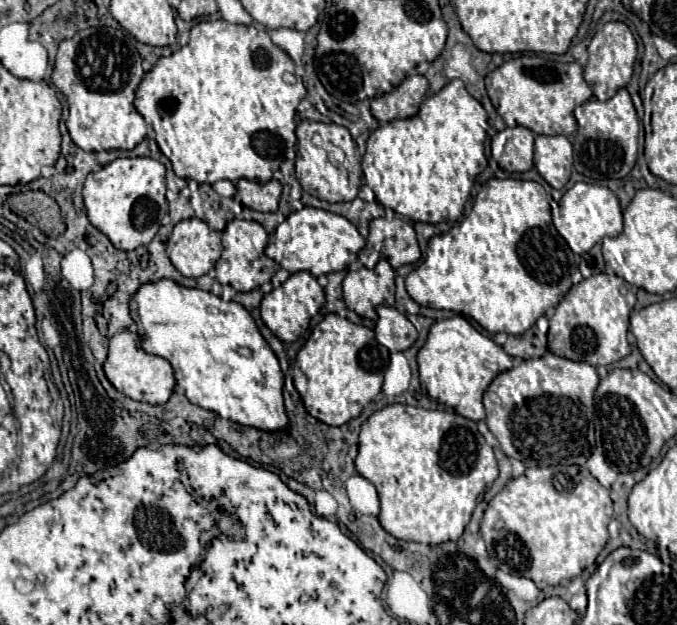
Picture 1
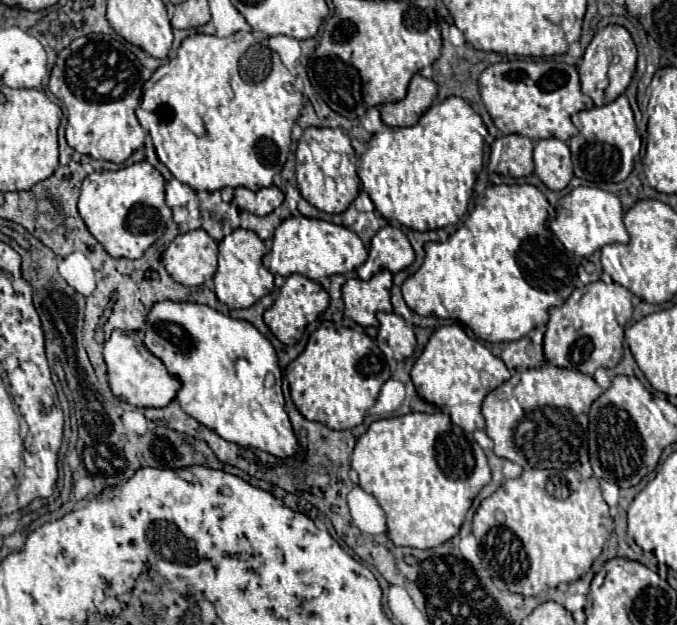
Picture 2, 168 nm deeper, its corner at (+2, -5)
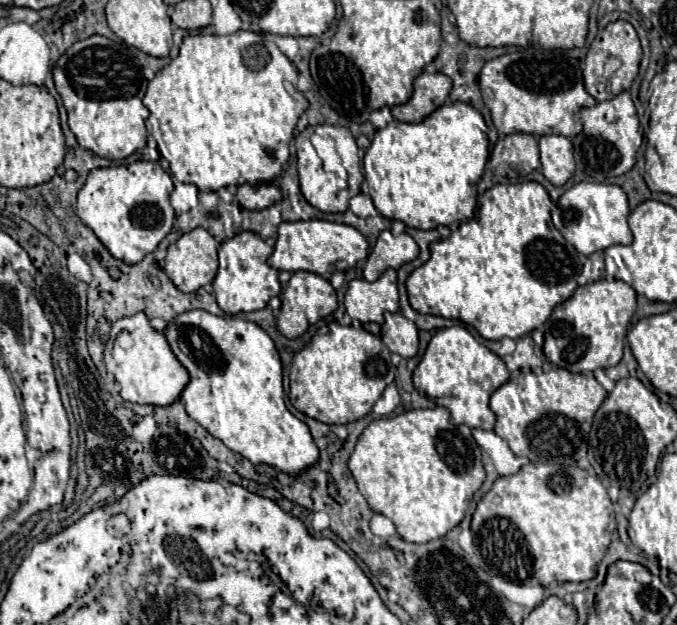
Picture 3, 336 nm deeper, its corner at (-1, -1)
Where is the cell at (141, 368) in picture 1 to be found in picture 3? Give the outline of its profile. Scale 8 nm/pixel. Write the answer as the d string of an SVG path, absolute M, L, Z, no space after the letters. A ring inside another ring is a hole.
M144 313L118 319L112 325L110 341L104 349L104 365L106 371L112 373L118 381L120 397L130 403L168 407L180 397L182 389L190 381L188 371L174 357L166 337L150 325Z

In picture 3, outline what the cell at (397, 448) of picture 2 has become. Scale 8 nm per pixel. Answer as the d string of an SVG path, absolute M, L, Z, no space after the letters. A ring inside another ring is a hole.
M444 407L410 409L396 417L372 421L358 437L348 467L370 509L374 513L388 517L394 523L398 535L404 541L412 543L426 543L432 539L440 539L448 531L452 531L464 519L464 513L474 493L486 479L480 459L480 447L472 439L470 427L452 425L450 413Z

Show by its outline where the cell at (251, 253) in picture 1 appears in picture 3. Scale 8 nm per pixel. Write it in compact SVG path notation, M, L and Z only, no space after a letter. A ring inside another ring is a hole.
M242 231L220 245L218 249L220 269L216 273L212 287L214 287L214 297L218 301L218 307L226 315L264 309L272 297L280 295L282 287L278 281L278 271L268 265L270 255L272 255L272 247L266 245L264 239L260 239L252 231Z

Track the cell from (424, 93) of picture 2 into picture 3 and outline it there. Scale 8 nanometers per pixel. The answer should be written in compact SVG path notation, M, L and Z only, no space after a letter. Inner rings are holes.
M422 73L414 81L414 95L408 103L392 107L392 115L398 121L420 123L434 109L446 103L448 93L452 89L452 79L444 73Z

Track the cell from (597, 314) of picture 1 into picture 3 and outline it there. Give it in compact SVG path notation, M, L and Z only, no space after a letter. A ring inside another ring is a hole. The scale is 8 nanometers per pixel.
M600 279L578 287L574 295L560 303L546 321L544 355L546 359L572 373L586 373L598 367L614 367L622 359L626 329L636 311L636 291L616 279Z

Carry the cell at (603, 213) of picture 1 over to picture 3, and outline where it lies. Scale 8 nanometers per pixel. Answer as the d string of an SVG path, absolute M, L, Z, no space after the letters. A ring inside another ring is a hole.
M582 181L570 187L560 199L560 217L554 219L554 227L585 256L608 249L610 245L630 245L632 231L628 227L628 199L618 185Z

